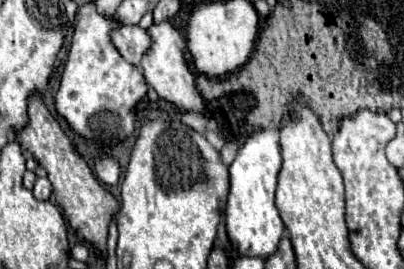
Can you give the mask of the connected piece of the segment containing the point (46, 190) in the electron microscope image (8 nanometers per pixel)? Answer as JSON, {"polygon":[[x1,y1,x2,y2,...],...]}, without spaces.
{"polygon":[[47,177,37,179,37,183,35,183,35,187,33,187,33,195,35,195,37,199,47,201,47,199,49,199,49,195,51,195,51,191,53,191,53,187,51,187,51,183,49,183,49,179,47,179]]}

